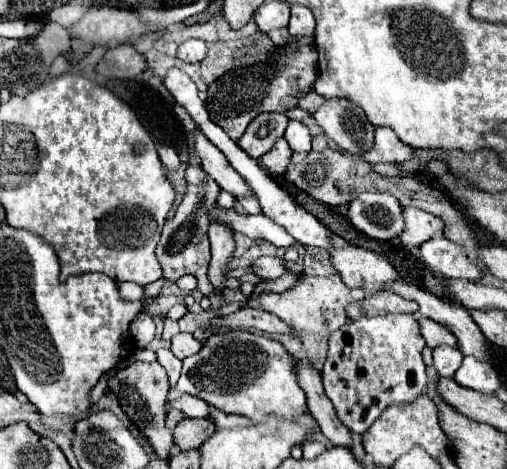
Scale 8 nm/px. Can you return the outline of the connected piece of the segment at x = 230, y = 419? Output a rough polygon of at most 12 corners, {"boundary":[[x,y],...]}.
{"boundary":[[208,405],[210,419],[220,429],[236,425],[252,425],[242,415],[228,415],[214,405]]}

